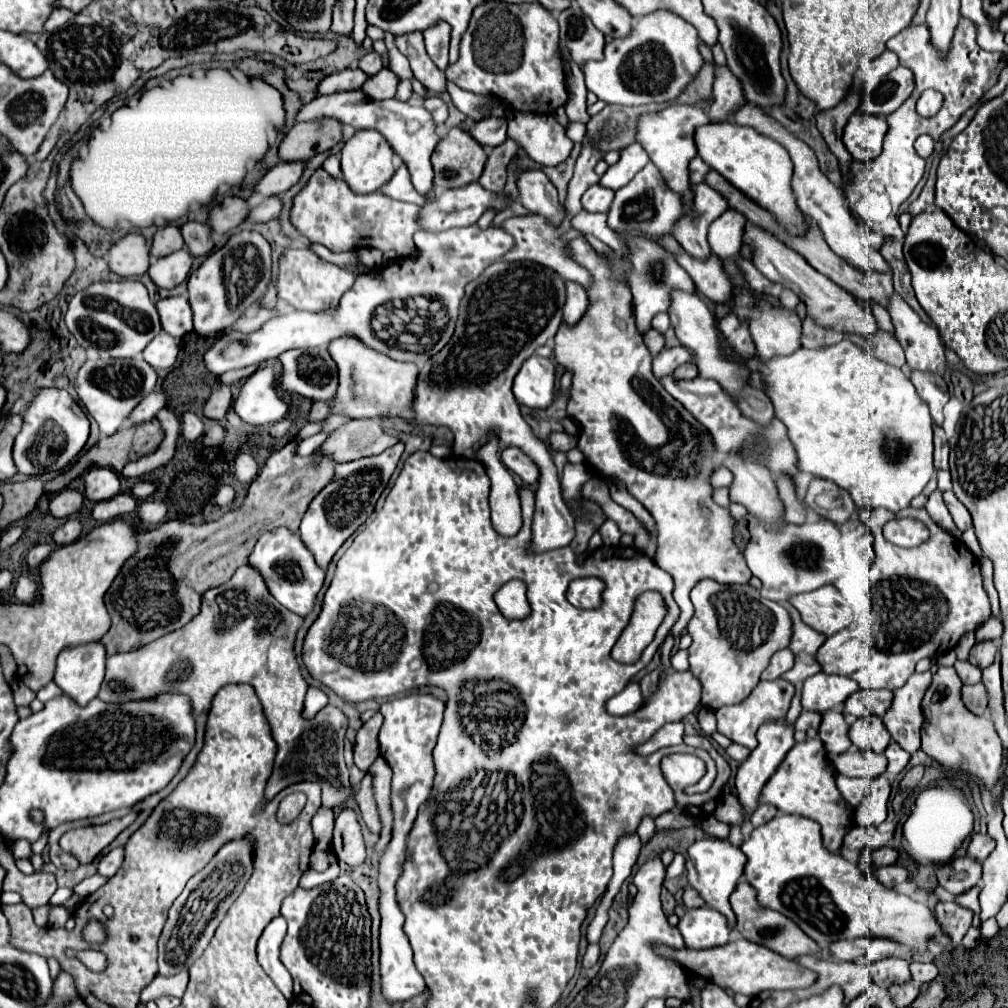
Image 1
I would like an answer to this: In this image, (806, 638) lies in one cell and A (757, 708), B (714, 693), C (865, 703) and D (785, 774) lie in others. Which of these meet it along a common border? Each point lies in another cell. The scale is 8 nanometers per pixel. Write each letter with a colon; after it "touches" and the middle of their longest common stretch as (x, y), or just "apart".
A: touches (787, 680)
B: touches (790, 620)
C: apart
D: apart

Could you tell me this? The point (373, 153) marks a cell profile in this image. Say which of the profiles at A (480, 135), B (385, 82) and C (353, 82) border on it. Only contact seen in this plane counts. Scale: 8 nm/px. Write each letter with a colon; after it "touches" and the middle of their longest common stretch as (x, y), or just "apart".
A: apart
B: apart
C: apart

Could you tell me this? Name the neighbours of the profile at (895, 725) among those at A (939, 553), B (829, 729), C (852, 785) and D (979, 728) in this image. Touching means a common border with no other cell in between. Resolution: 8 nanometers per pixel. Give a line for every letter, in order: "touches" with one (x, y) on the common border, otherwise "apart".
A: touches (905, 682)
B: apart
C: apart
D: touches (923, 712)

